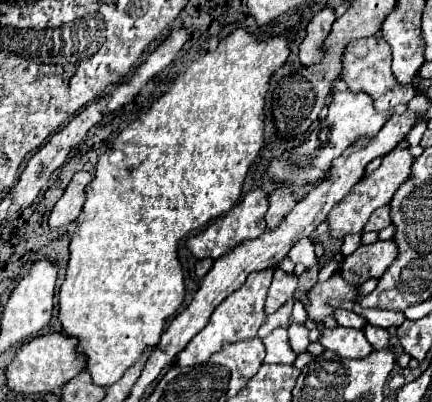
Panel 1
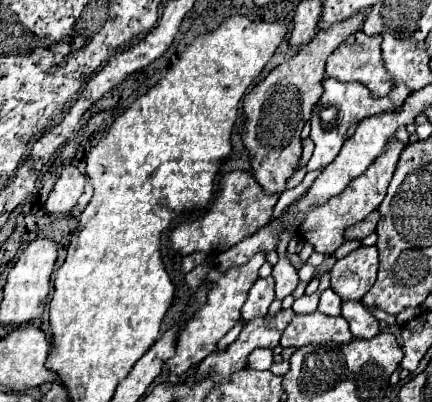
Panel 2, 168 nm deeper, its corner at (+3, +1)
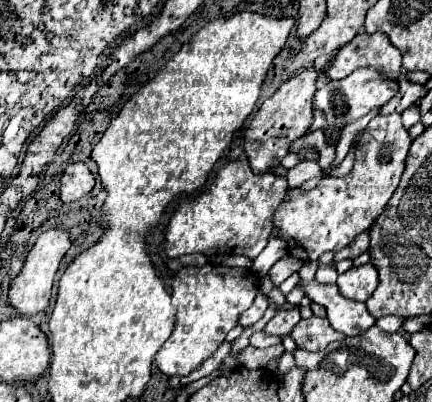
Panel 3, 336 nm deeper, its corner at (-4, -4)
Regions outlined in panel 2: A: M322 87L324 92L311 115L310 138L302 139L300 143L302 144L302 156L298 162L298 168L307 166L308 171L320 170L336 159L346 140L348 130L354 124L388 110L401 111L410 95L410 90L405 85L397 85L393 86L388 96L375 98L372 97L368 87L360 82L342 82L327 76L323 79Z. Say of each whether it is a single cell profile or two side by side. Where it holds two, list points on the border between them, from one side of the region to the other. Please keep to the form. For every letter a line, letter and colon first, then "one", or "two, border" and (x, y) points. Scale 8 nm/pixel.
A: two, border (311, 138), (314, 146), (307, 165)

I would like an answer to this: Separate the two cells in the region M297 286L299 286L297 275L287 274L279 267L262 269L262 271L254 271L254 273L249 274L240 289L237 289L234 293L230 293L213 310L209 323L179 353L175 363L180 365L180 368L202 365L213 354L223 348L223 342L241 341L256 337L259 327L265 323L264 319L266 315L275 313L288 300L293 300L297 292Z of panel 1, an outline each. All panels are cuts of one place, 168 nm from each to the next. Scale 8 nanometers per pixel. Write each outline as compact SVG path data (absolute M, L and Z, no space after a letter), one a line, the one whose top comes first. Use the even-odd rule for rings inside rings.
M274 267L274 274L270 289L264 301L264 313L271 315L286 304L288 300L293 300L299 286L299 279L295 274L287 274L283 269Z
M274 268L262 269L262 271L254 271L254 273L249 274L240 289L237 289L234 293L230 293L213 310L213 314L209 318L209 323L179 353L175 363L180 365L180 368L202 365L213 354L223 348L223 342L241 341L256 337L259 327L265 323L266 313L264 313L264 301L267 297L268 289L270 289L273 274Z

